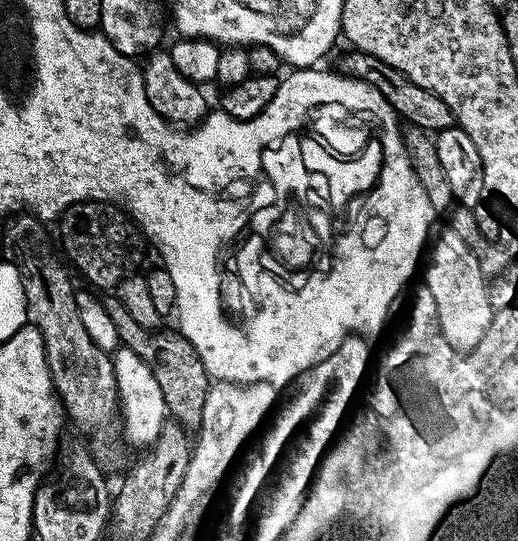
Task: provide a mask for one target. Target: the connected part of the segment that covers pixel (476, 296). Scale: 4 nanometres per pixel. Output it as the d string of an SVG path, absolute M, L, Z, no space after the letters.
M442 229L438 235L436 232L435 238L428 248L423 275L424 271L423 283L424 286L431 289L431 297L435 297L439 325L443 329L447 341L451 341L451 345L456 348L476 349L480 344L480 339L487 333L487 329L491 325L494 307L491 298L488 297L487 285L484 284L483 275L480 273L474 254L458 234L448 229Z

